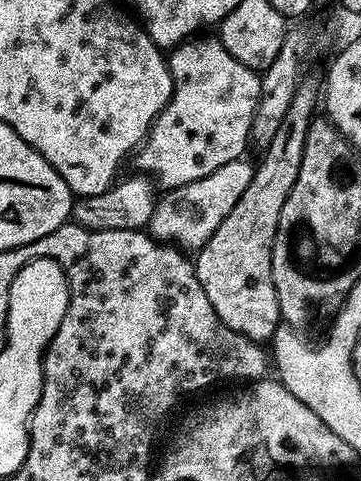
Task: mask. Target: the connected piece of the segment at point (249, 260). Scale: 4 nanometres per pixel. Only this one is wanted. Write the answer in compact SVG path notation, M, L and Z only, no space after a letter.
M306 74L304 78L300 80L295 89L295 93L291 97L291 105L287 105L287 113L283 116L283 121L279 124L279 130L276 131L275 137L271 137L271 145L264 148L263 154L265 155L261 159L261 164L256 164L253 172L253 179L247 185L247 189L243 193L243 197L239 197L239 201L235 205L235 209L231 209L231 213L227 213L225 220L219 225L219 229L215 229L215 233L201 246L201 250L196 252L195 266L197 269L197 276L199 281L203 285L203 293L207 293L207 301L211 301L211 305L215 309L218 319L221 320L224 326L230 327L232 331L238 331L241 335L246 335L254 341L269 341L272 340L273 334L276 331L278 324L282 322L281 310L279 309L279 301L277 300L277 294L275 293L275 285L273 284L273 242L275 241L275 233L277 232L277 226L279 225L279 213L283 209L283 201L287 201L287 193L291 193L291 185L295 185L295 177L299 173L299 165L303 161L303 141L307 137L307 129L310 123L315 118L315 112L319 107L319 79L313 75Z

